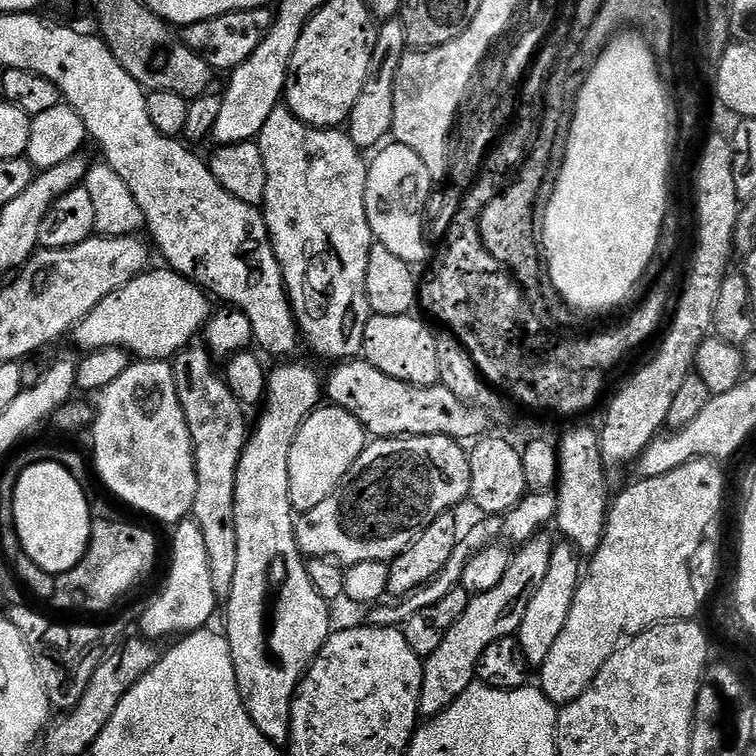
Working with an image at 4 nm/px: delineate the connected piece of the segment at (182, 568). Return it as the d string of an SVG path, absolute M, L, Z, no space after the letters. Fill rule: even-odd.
M187 518L175 525L172 536L172 565L168 568L168 577L164 580L164 589L153 598L148 604L148 609L144 612L144 617L140 620L139 631L147 639L153 642L161 642L167 636L175 637L177 634L187 634L197 632L209 623L208 619L216 612L218 601L214 594L214 582L210 582L210 558L206 554L206 538L202 538L202 530L196 521Z

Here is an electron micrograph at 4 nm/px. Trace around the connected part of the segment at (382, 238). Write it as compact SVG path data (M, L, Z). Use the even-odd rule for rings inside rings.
M397 142L385 143L376 154L368 164L364 187L366 218L375 243L386 246L390 254L398 254L398 258L406 262L423 265L423 260L430 256L430 245L424 239L424 213L428 210L428 199L434 194L430 170L426 170L426 162L422 162L410 146Z

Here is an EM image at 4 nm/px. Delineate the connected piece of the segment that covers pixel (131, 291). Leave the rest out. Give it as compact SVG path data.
M167 266L159 267L145 270L126 286L114 290L114 294L102 298L72 329L70 340L84 348L85 353L99 348L124 348L141 361L167 361L189 347L202 328L201 321L192 317L193 281Z

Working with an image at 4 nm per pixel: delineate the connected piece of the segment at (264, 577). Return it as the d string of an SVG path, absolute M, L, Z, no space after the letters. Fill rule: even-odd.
M284 362L281 368L272 368L268 374L268 391L262 401L262 407L259 409L260 417L254 420L254 427L248 433L248 441L246 446L242 450L242 458L238 462L238 474L234 481L234 522L236 523L236 533L238 534L238 570L234 570L234 586L232 587L232 596L226 602L226 608L228 608L228 628L226 627L226 635L228 637L228 645L230 646L230 654L232 655L232 661L234 662L234 670L236 671L236 677L238 678L238 686L240 687L240 693L242 694L242 702L246 706L246 710L250 714L250 718L254 722L254 726L258 726L258 730L262 730L262 734L266 734L266 738L277 746L284 746L288 743L288 735L290 734L290 722L292 721L292 698L296 695L296 687L299 686L301 680L304 678L304 673L308 670L308 665L315 660L316 655L322 650L322 646L328 641L328 637L332 635L334 631L334 625L332 625L332 612L328 607L330 607L329 601L323 599L320 596L318 590L315 589L314 582L311 581L310 574L307 573L307 563L306 557L303 552L301 552L298 542L296 541L296 520L294 519L294 509L292 507L292 499L290 498L290 446L294 446L294 438L298 438L298 430L304 425L304 420L311 414L315 412L318 405L322 400L322 376L319 376L312 368L307 368L304 364L288 364L292 362Z

